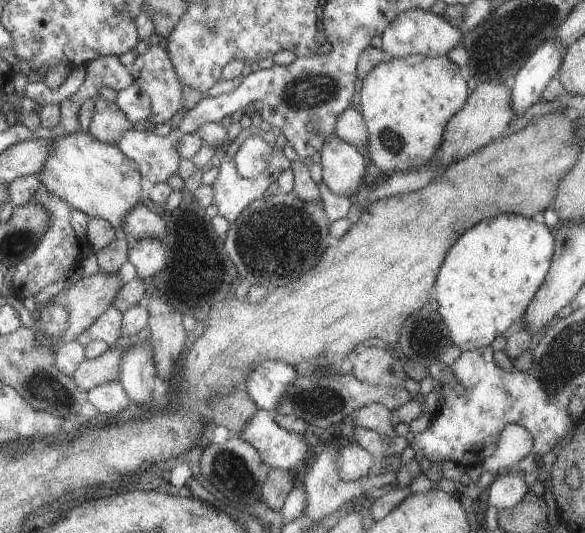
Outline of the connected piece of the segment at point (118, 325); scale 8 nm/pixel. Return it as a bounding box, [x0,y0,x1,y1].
[78,306,125,347]

